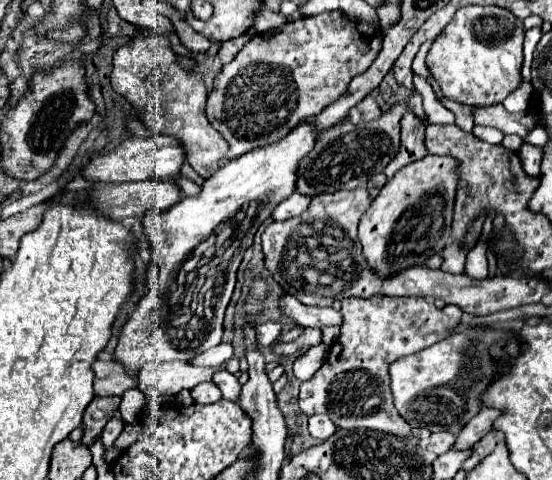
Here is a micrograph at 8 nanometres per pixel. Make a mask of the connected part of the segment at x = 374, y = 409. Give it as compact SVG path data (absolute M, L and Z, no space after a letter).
M373 295L369 299L343 299L341 301L341 335L331 345L329 355L321 369L309 379L301 383L299 393L299 407L305 415L331 415L331 421L337 429L375 429L389 435L395 435L399 439L407 439L409 443L417 441L413 435L413 429L409 423L395 411L393 399L391 399L391 385L389 385L389 365L409 353L417 353L431 343L437 343L451 335L455 327L461 323L463 311L455 305L445 305L439 309L435 305L429 305L425 299L415 297L391 297L391 295Z

